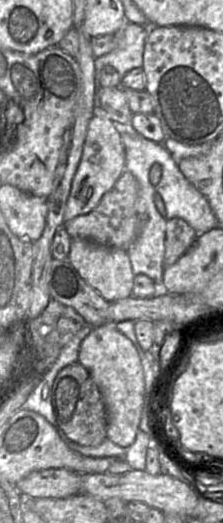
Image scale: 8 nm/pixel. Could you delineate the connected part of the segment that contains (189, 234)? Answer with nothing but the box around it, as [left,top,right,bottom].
[164,218,198,269]

